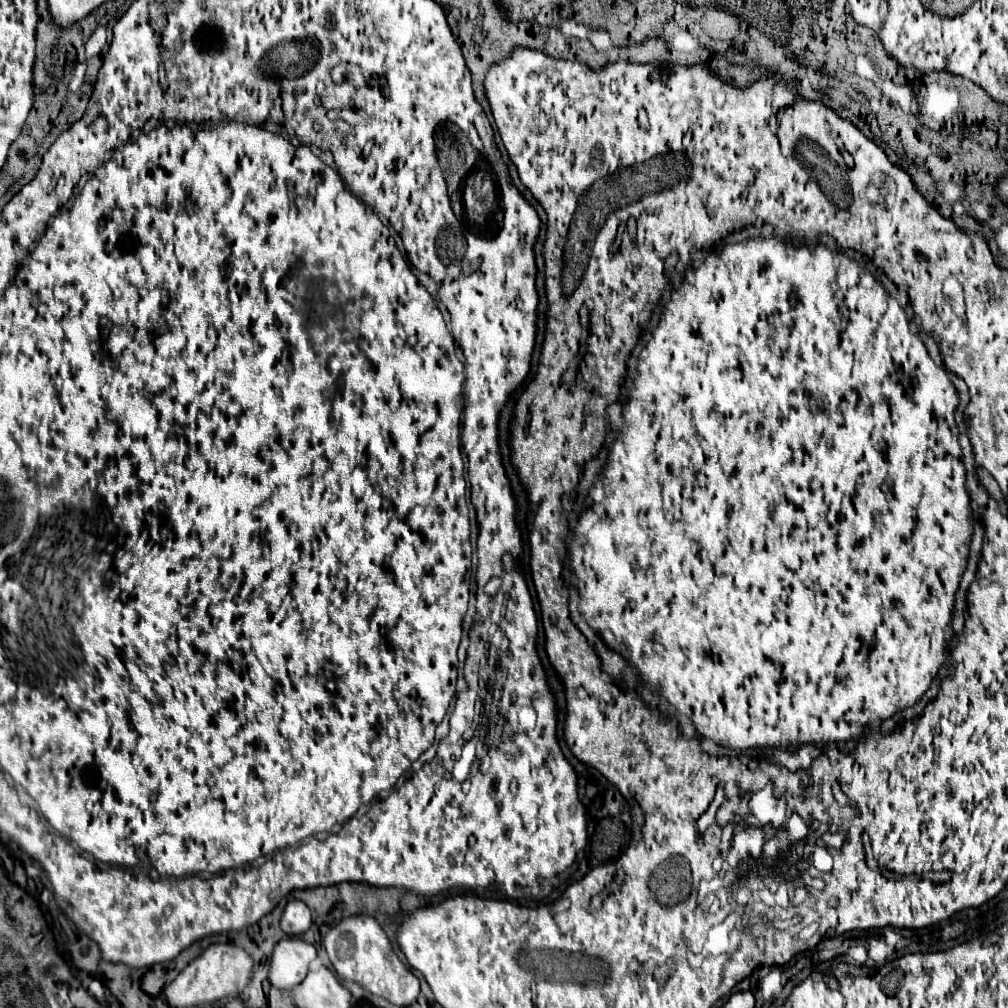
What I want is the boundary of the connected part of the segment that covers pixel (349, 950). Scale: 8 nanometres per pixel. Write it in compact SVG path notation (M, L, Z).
M367 915L347 917L347 919L343 919L341 923L337 923L335 927L331 927L327 931L323 945L327 949L327 955L331 959L331 965L333 965L335 973L341 979L345 979L349 983L363 985L373 995L385 997L387 1001L391 1001L397 1007L411 1005L417 999L417 995L419 995L419 979L393 953L385 931L381 929L381 925L375 919L371 919Z

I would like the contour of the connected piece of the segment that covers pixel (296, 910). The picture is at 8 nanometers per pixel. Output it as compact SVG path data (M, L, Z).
M289 901L281 913L281 929L287 935L303 935L311 925L311 911L303 901Z

